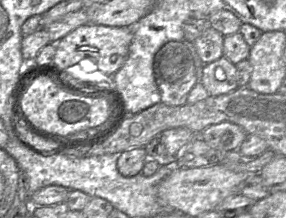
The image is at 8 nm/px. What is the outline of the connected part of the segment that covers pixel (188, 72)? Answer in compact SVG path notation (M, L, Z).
M179 41L164 44L155 54L153 72L161 102L169 106L187 104L190 90L200 80L200 63Z

